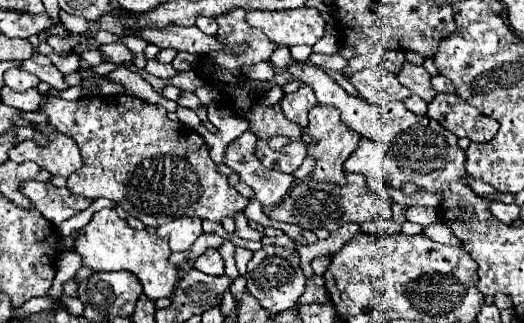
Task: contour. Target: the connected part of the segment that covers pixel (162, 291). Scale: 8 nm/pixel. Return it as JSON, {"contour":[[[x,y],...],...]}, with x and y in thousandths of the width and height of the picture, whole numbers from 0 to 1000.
{"contour":[[[193,647],[177,666],[170,697],[147,734],[143,777],[158,796],[158,820],[174,827],[177,839],[239,833],[258,845],[273,882],[273,907],[292,932],[307,920],[326,920],[342,870],[338,827],[323,808],[323,789],[326,789],[323,759],[296,721],[284,721],[277,709],[261,715],[246,703],[242,684],[219,659],[219,647]]]}

